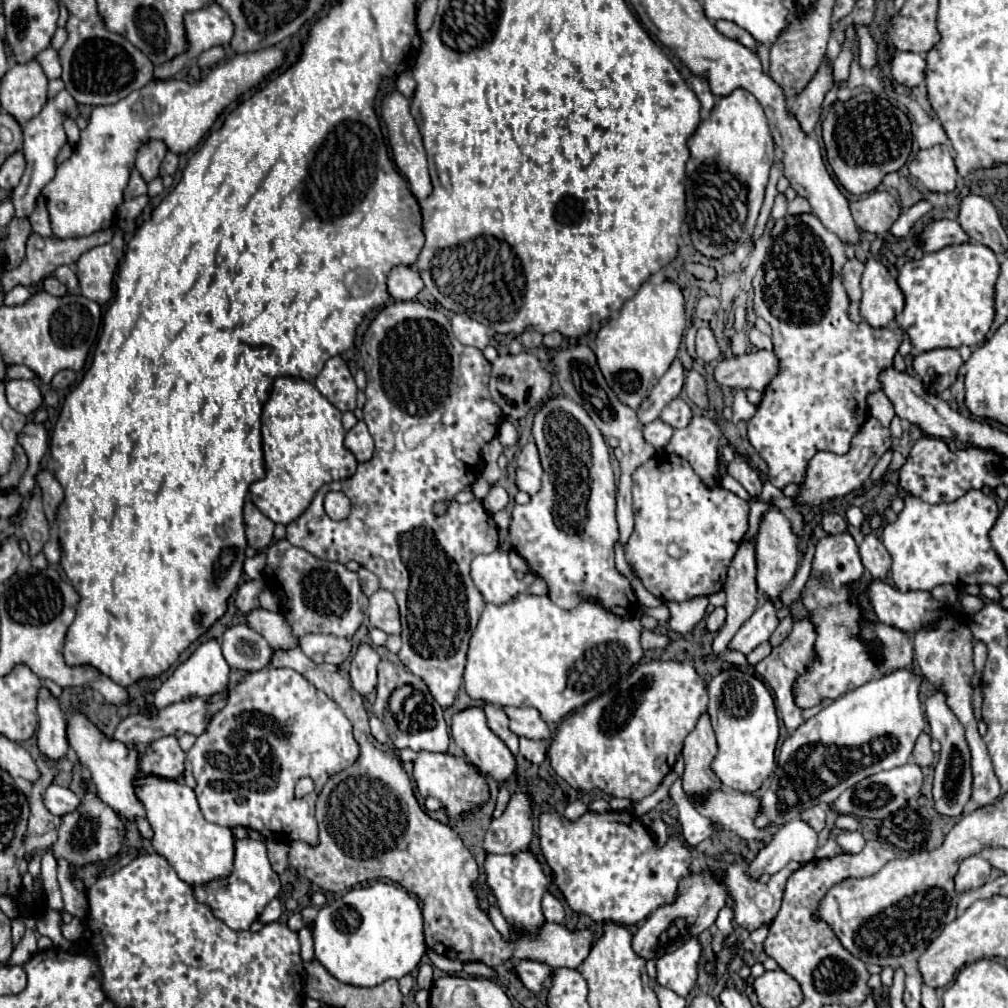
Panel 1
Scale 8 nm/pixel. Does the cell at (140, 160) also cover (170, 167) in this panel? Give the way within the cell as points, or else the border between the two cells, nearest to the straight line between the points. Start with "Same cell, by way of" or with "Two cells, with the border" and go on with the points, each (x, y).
Two cells, with the border (161, 174), (160, 166), (168, 150)

